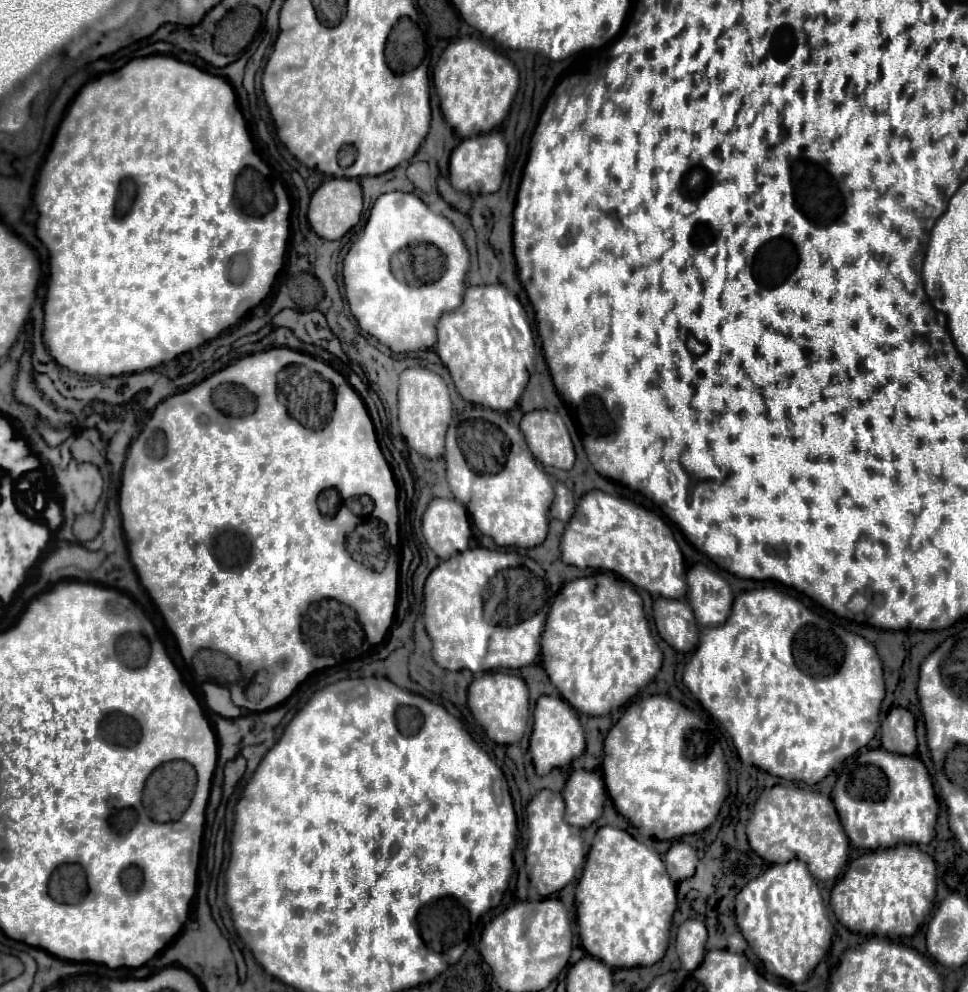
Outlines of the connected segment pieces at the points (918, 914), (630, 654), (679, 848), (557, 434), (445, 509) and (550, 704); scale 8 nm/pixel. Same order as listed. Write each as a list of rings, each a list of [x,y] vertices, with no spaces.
[[[893,846],[891,850],[881,852],[867,852],[853,860],[843,874],[843,878],[831,890],[830,906],[837,916],[837,920],[849,928],[851,932],[859,934],[875,934],[875,936],[913,936],[917,928],[925,922],[927,914],[931,912],[935,900],[935,874],[937,866],[935,860],[921,852],[917,846]]]
[[[601,572],[571,580],[555,596],[541,636],[541,662],[551,684],[577,712],[587,716],[605,716],[611,712],[611,708],[623,706],[639,692],[641,686],[655,678],[661,668],[661,658],[663,654],[649,632],[641,596],[627,580],[621,580],[617,574]]]
[[[675,842],[665,854],[665,866],[667,866],[667,874],[671,876],[671,880],[681,882],[695,874],[697,854],[689,844]]]
[[[533,410],[521,418],[521,432],[529,450],[543,466],[569,470],[575,462],[575,450],[565,422],[557,412]]]
[[[433,498],[423,514],[423,536],[441,560],[467,550],[471,526],[465,506],[457,500]]]
[[[541,696],[533,710],[533,732],[529,740],[529,752],[533,756],[535,772],[547,776],[553,768],[569,766],[585,750],[585,732],[579,722],[579,714],[559,696]]]

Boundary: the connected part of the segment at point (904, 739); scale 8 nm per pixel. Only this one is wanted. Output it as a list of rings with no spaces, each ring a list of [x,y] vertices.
[[[893,708],[881,724],[881,746],[895,754],[915,754],[915,718],[905,708]]]

